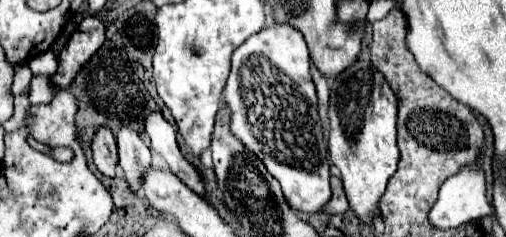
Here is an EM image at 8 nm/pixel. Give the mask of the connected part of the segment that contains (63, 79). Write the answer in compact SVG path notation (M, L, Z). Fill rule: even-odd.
M97 16L85 18L59 52L59 68L51 76L53 88L69 88L79 70L93 58L93 54L103 46L103 42L105 26L99 22Z

